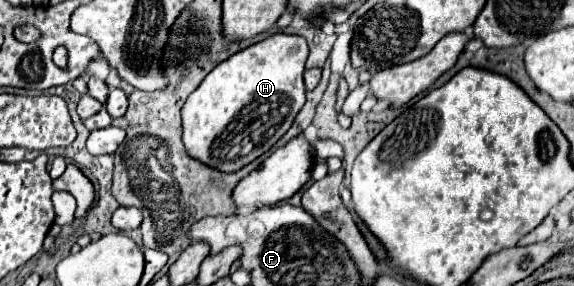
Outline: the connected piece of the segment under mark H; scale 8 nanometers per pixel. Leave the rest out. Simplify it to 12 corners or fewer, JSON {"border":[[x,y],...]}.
{"border":[[305,38],[217,64],[181,108],[187,154],[231,174],[305,104]]}

